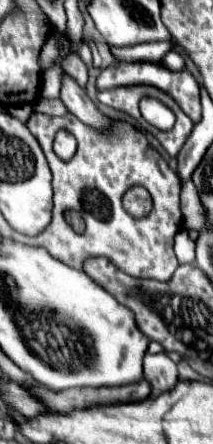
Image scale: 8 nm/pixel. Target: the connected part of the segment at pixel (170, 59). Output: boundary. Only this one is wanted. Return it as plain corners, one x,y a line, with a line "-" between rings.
176,51
168,52
163,58
163,63
171,70
179,71
185,67
183,56

